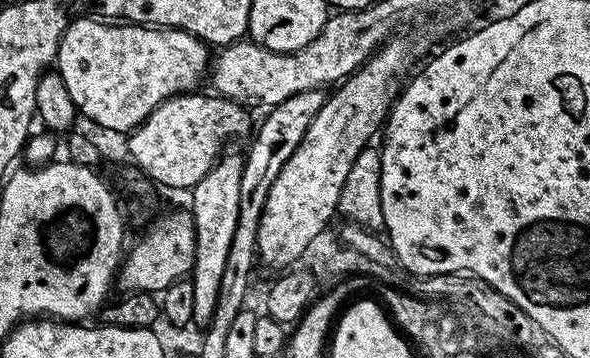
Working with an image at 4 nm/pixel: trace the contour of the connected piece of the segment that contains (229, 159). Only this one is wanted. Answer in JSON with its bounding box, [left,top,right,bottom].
[191,151,245,325]

